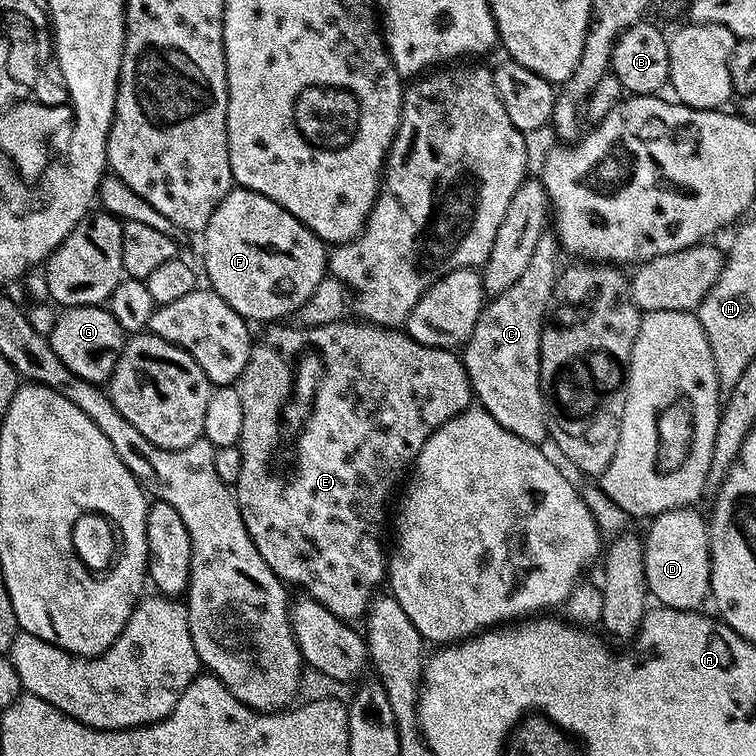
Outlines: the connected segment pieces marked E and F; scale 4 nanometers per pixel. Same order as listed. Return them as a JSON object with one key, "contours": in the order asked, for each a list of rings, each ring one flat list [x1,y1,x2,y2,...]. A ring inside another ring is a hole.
{"contours":[[[345,318,317,328,304,326,304,336,312,336,312,340,316,340,316,350,322,349,320,357,323,370,316,388,313,410,309,413,309,417,299,433,301,436,296,448,296,474,292,478,292,482,283,480,280,474,264,476,264,472,260,472,260,468,256,468,256,464,252,464,252,460,242,460,242,474,238,474,238,482,234,486,234,491,238,510,242,514,242,522,246,522,246,530,250,534,254,546,258,546,258,554,262,554,266,566,270,566,272,573,279,580,283,580,285,585,297,584,301,593,311,596,319,604,326,606,326,610,330,610,330,614,334,614,338,619,356,622,356,619,359,621,365,615,368,605,377,595,379,584,383,585,386,580,388,562,386,544,384,548,384,523,387,520,389,523,390,520,388,503,391,502,392,495,394,495,394,500,406,473,411,469,416,455,422,450,422,446,430,438,430,434,446,422,450,422,450,418,454,418,459,412,465,412,473,403,474,393,472,383,468,380,464,369,463,359,455,351,447,348,422,346,418,342,414,342,412,336,399,327,383,328,380,324,361,322,356,318]],[[233,187,226,198,222,198,214,214,210,214,210,222,204,228,202,239,204,268,212,283,209,284,211,291,217,292,239,316,249,322,276,322,291,317,297,308,308,301,310,294,318,290,326,275,329,253,325,241,319,240,301,220,294,218,294,214,278,206,278,202,270,202,270,198,254,190]]]}

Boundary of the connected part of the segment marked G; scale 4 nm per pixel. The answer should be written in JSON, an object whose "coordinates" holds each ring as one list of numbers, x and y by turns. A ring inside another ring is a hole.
{"coordinates":[[95,304,94,306,74,306,63,309,57,315,54,326,49,330,47,337,54,354,58,354,66,370,70,370,86,382,104,386,112,377,120,351,124,349,126,333,107,307]]}

